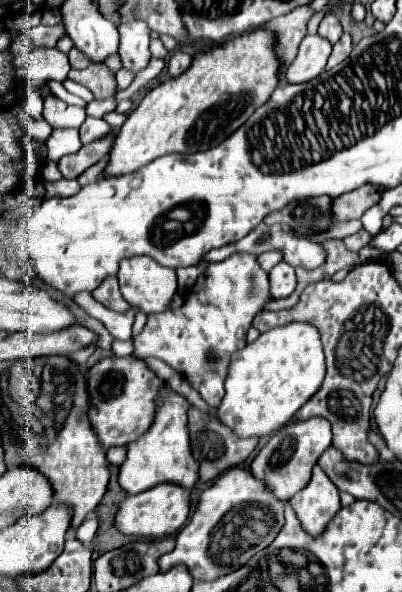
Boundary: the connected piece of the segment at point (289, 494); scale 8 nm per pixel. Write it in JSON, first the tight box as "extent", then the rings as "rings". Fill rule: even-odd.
{"extent":[248,417,332,501],"rings":[[[312,417],[308,421],[294,421],[276,431],[270,441],[260,449],[260,453],[250,463],[248,471],[254,475],[254,479],[262,479],[270,491],[274,491],[276,499],[290,501],[298,491],[302,491],[312,475],[312,467],[316,465],[318,457],[324,449],[328,449],[332,443],[330,423],[322,417]]]}

